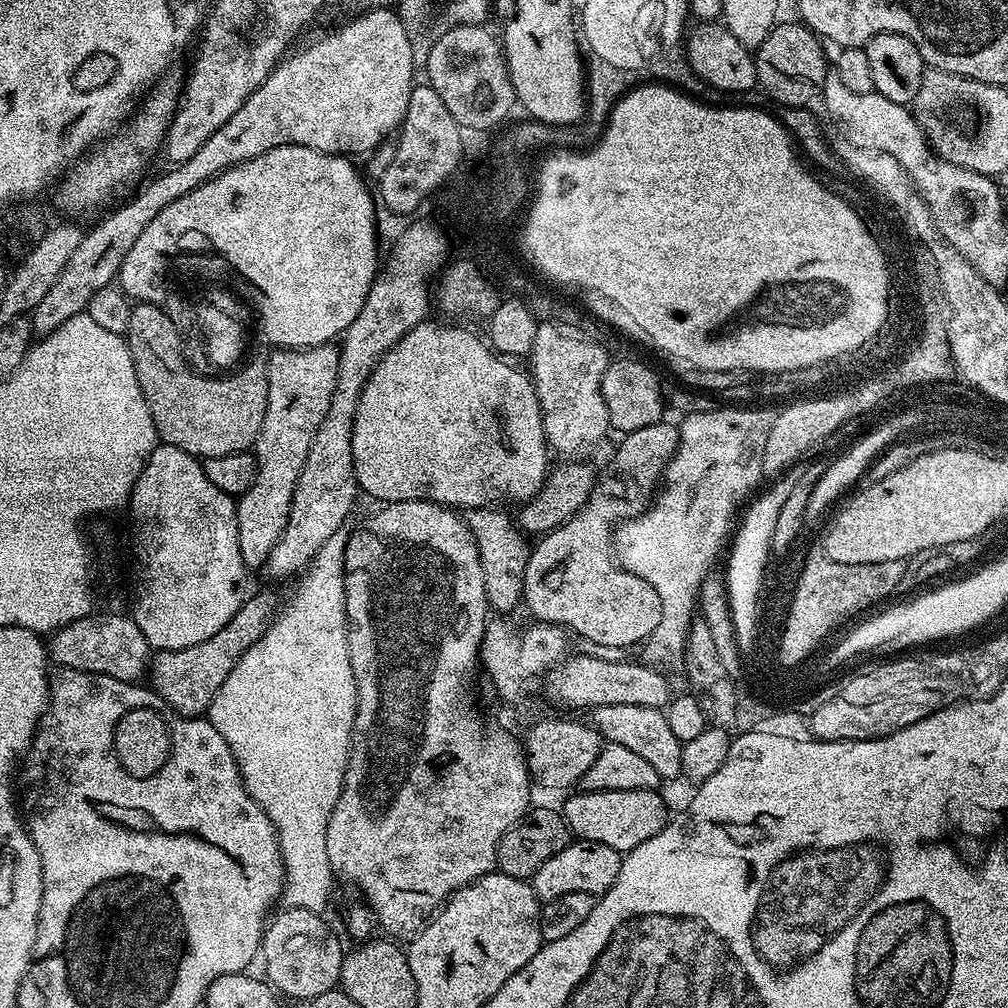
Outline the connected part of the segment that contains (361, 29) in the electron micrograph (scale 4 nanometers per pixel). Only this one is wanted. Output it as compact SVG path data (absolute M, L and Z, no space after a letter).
M391 7L362 11L348 19L352 20L346 21L341 28L318 37L301 52L293 51L285 55L266 78L266 82L262 82L262 86L258 86L258 90L250 94L250 98L238 110L238 114L234 114L234 118L230 118L230 122L226 122L214 134L210 134L210 138L202 146L202 150L194 154L194 158L186 158L186 162L169 167L169 172L157 180L149 179L129 204L114 209L101 224L94 225L89 232L87 229L81 235L78 250L70 254L70 262L66 262L62 274L58 274L58 282L54 282L54 286L50 286L50 290L44 292L38 306L30 313L31 331L37 337L46 337L58 330L62 322L81 315L94 298L94 294L111 285L119 277L122 262L126 254L130 254L130 246L138 242L138 234L142 234L142 230L150 226L150 222L154 222L156 215L166 206L170 206L170 202L187 196L219 172L233 168L244 160L258 158L258 154L266 154L266 150L274 150L287 144L306 146L310 150L333 154L368 154L378 148L381 142L387 141L391 132L393 135L399 129L404 123L406 106L410 106L410 94L417 79L416 64L412 61L412 40L408 37L409 29Z

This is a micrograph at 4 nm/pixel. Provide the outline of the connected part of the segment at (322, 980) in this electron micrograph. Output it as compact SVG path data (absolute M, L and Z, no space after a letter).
M285 907L283 911L277 911L275 913L276 921L274 921L274 916L271 923L264 929L262 960L264 956L265 974L263 973L263 975L266 977L267 983L271 984L281 997L289 996L290 999L301 1000L301 1002L318 998L318 994L333 991L340 983L340 971L344 965L346 948L340 945L339 938L332 933L331 926L323 920L325 917L321 913L290 907Z

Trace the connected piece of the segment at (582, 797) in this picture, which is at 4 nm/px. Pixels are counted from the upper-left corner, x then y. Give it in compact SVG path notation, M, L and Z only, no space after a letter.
M657 789L650 790L610 790L602 792L599 790L580 790L577 796L572 796L562 807L564 821L568 824L568 831L572 833L576 840L589 840L590 842L602 842L610 846L615 852L627 854L634 850L634 846L642 846L646 838L654 838L667 826L670 819L668 804L659 795Z

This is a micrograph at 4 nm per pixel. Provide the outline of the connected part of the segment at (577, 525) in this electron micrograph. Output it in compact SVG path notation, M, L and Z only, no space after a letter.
M661 422L659 424L651 424L646 426L642 430L634 430L627 433L623 437L624 440L616 448L616 453L612 456L612 461L603 469L599 469L596 477L596 484L592 487L592 493L588 495L588 501L580 508L572 519L566 521L565 524L559 524L559 526L553 530L553 532L543 533L539 537L540 540L535 541L534 547L528 553L528 561L526 562L526 574L524 575L524 599L522 601L523 607L529 608L533 612L535 619L541 624L555 624L557 626L563 626L565 629L577 632L580 636L585 636L592 644L597 644L600 648L628 648L631 644L637 644L637 646L643 645L651 636L652 631L658 626L658 622L662 622L662 598L658 598L658 590L654 590L654 586L650 586L650 582L646 582L642 578L638 578L634 574L630 574L625 568L621 568L619 563L614 559L614 529L623 524L625 520L632 520L635 516L640 516L644 511L653 503L654 497L658 491L658 485L661 483L664 475L664 469L668 467L669 460L672 459L672 455L676 453L676 447L680 441L680 430L675 423L667 424L667 422Z

